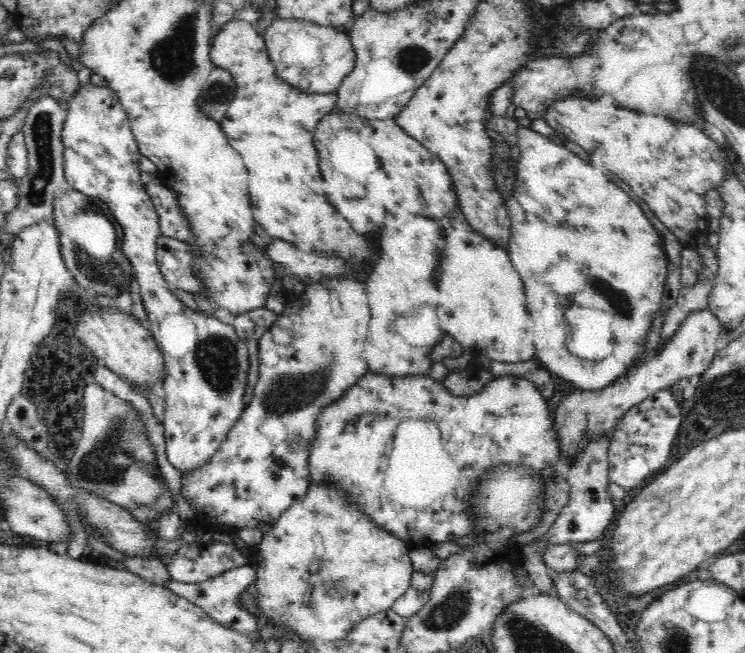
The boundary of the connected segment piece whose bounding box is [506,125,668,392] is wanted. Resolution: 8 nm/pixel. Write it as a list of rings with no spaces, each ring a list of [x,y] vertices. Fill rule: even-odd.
[[[518,125],[516,130],[511,132],[516,138],[516,143],[518,143],[520,156],[519,162],[517,163],[516,187],[512,195],[510,195],[506,201],[507,211],[511,220],[511,236],[508,242],[507,253],[511,258],[512,264],[514,264],[514,268],[520,272],[520,276],[522,276],[522,280],[524,280],[524,284],[526,284],[526,298],[528,298],[527,311],[530,318],[533,320],[535,359],[539,362],[541,367],[548,370],[550,373],[556,374],[556,376],[560,377],[562,380],[574,383],[576,390],[579,390],[580,392],[603,390],[604,388],[614,384],[616,380],[626,376],[628,370],[632,368],[632,364],[640,358],[640,354],[642,354],[642,352],[644,352],[644,348],[646,348],[645,336],[649,333],[649,328],[651,327],[654,317],[658,313],[666,314],[668,310],[668,308],[663,308],[663,292],[668,276],[668,263],[667,256],[665,255],[663,249],[663,244],[661,243],[660,233],[654,228],[654,226],[652,226],[652,224],[650,224],[648,217],[644,216],[644,212],[640,210],[640,206],[638,206],[636,202],[632,202],[632,198],[628,198],[628,194],[626,194],[626,192],[622,192],[620,187],[616,186],[616,184],[612,181],[609,181],[606,178],[606,174],[594,166],[594,164],[591,164],[589,160],[587,161],[580,159],[580,157],[572,153],[572,151],[567,150],[566,145],[558,145],[553,142],[551,136],[544,136],[536,131],[533,131],[530,127],[528,128]],[[516,192],[526,194],[526,196],[534,198],[534,200],[536,200],[536,202],[538,202],[538,204],[540,204],[545,211],[541,214],[533,214],[524,211],[524,208],[522,208],[518,201],[516,201]],[[560,256],[568,256],[568,260],[572,260],[572,262],[582,262],[582,264],[586,264],[586,266],[588,266],[588,274],[590,274],[590,280],[588,280],[588,282],[590,282],[590,286],[592,286],[592,288],[590,288],[590,286],[586,286],[581,291],[575,292],[570,297],[552,293],[550,288],[548,288],[550,284],[546,284],[546,282],[542,282],[542,280],[548,276],[548,270],[550,270],[552,266],[558,266],[558,264],[560,264]],[[570,303],[576,303],[580,306],[588,308],[597,308],[612,313],[612,316],[614,317],[612,332],[614,333],[614,339],[616,339],[616,344],[614,344],[615,350],[612,355],[607,356],[607,358],[604,358],[604,360],[600,360],[599,362],[593,362],[574,358],[574,356],[569,353],[568,325],[564,322],[564,314]]]

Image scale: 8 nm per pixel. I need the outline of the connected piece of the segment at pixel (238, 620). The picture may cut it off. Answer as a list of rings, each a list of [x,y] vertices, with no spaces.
[[[249,563],[238,568],[230,568],[224,574],[206,580],[206,582],[198,582],[198,584],[186,584],[185,582],[178,582],[177,580],[168,579],[165,587],[178,596],[183,596],[192,604],[199,606],[202,610],[212,618],[214,622],[218,622],[226,628],[231,628],[240,633],[240,635],[256,634],[258,628],[258,618],[256,615],[248,613],[240,607],[238,600],[240,594],[246,587],[255,581],[257,573],[255,572],[255,565]]]

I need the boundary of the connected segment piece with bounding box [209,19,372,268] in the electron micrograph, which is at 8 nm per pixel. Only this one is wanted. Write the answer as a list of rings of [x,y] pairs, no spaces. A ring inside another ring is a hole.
[[[234,19],[224,24],[211,42],[209,55],[216,67],[230,71],[232,80],[236,81],[236,96],[230,102],[226,116],[219,123],[230,145],[234,147],[246,165],[248,183],[250,183],[250,207],[254,213],[254,220],[273,238],[292,242],[304,251],[316,251],[320,255],[336,254],[336,256],[346,258],[352,268],[355,266],[353,263],[357,264],[356,266],[366,265],[368,267],[367,260],[372,254],[372,244],[364,236],[354,234],[354,228],[348,222],[342,222],[338,218],[338,212],[322,193],[325,186],[322,174],[320,174],[320,158],[313,138],[319,120],[333,110],[337,101],[337,93],[310,94],[294,90],[287,82],[282,82],[273,70],[265,38],[244,20]]]

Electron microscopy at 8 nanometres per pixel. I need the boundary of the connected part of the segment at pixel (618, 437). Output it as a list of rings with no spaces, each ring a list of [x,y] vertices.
[[[669,389],[656,392],[640,404],[631,406],[626,416],[616,424],[609,444],[609,479],[626,491],[637,487],[656,470],[662,471],[670,456],[670,448],[678,436],[682,414],[680,404]]]

